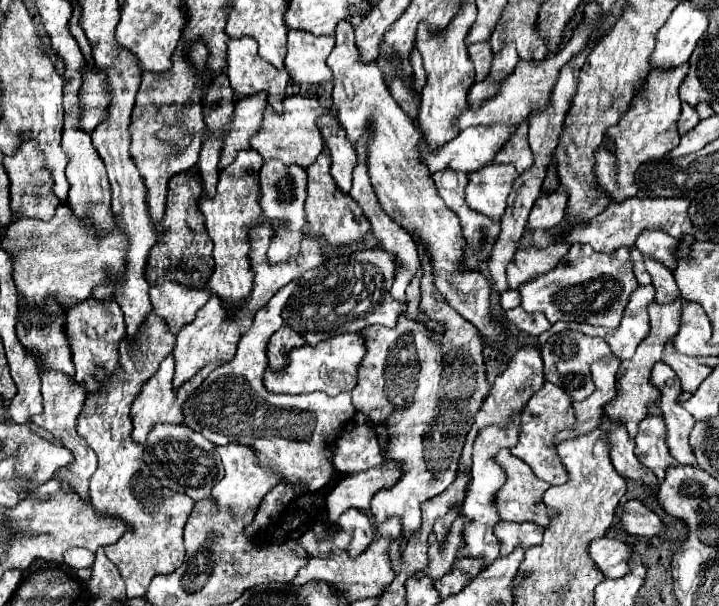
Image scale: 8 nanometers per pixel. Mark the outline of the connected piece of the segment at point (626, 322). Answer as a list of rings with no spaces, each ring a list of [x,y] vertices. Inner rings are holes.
[[[646,285],[646,287],[638,287],[628,301],[628,307],[624,311],[622,323],[616,329],[606,329],[606,327],[594,327],[594,325],[582,325],[582,323],[564,323],[558,321],[554,323],[544,335],[540,335],[540,341],[544,343],[550,335],[562,331],[562,329],[576,329],[580,333],[586,335],[594,335],[594,337],[602,337],[606,339],[606,343],[610,345],[612,353],[620,359],[630,359],[636,351],[636,347],[640,345],[640,341],[644,341],[644,337],[650,333],[650,323],[648,323],[648,305],[654,301],[654,287]]]

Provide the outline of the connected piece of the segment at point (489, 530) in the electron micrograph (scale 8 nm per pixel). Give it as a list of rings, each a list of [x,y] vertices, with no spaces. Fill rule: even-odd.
[[[514,417],[512,423],[506,427],[496,427],[490,425],[480,431],[480,435],[474,441],[474,457],[472,457],[472,481],[466,491],[466,499],[462,505],[462,515],[470,519],[466,527],[462,529],[462,535],[466,539],[466,547],[462,547],[462,555],[458,557],[480,557],[484,561],[482,569],[486,569],[498,555],[500,555],[500,541],[494,535],[494,525],[500,521],[498,511],[494,511],[494,495],[500,491],[502,483],[506,481],[506,473],[502,473],[502,467],[494,461],[494,455],[498,455],[500,449],[512,449],[518,443],[518,427],[520,427],[520,417]]]

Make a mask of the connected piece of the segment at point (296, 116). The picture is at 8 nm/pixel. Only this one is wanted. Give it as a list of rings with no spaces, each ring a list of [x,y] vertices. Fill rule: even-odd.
[[[288,97],[288,105],[282,115],[278,115],[270,105],[266,105],[262,127],[258,129],[258,135],[252,139],[252,147],[264,157],[264,159],[278,159],[286,165],[300,165],[308,167],[314,163],[314,159],[320,155],[324,147],[324,139],[320,135],[320,129],[316,127],[316,119],[320,115],[330,115],[332,111],[322,107],[318,99],[314,97]]]

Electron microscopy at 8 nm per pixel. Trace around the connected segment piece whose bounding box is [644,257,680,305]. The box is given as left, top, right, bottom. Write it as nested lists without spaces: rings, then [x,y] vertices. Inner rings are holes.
[[[646,257],[644,261],[646,261],[646,269],[652,277],[652,285],[656,287],[656,303],[666,305],[666,303],[674,303],[674,299],[680,299],[680,291],[678,291],[672,271],[650,257]]]

